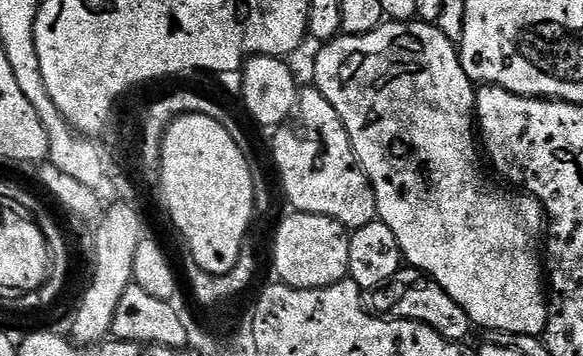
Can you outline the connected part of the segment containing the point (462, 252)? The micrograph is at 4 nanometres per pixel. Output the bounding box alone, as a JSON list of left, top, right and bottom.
[314,20,548,337]

